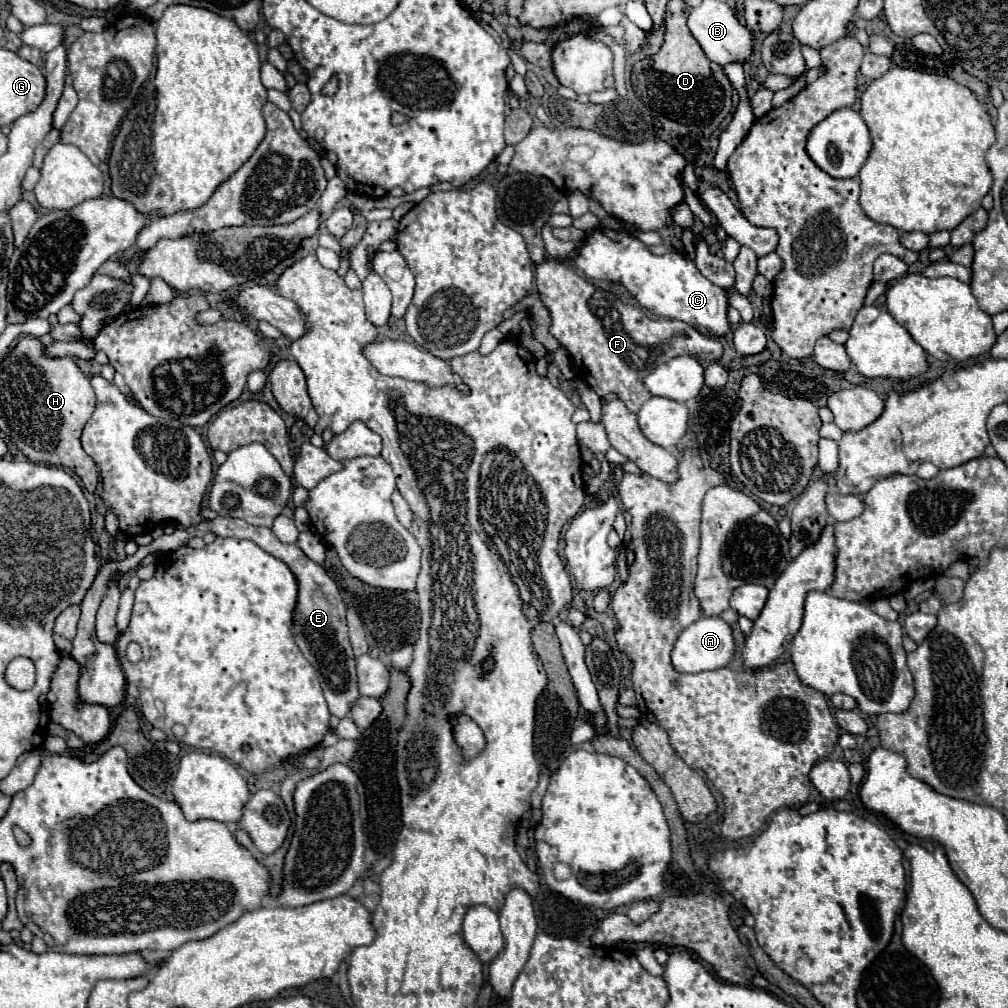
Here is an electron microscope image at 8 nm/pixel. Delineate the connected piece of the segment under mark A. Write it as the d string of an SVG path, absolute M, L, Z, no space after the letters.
M701 617L693 625L689 625L681 637L677 639L677 645L673 649L673 665L681 673L701 673L701 671L713 671L719 667L725 667L735 657L735 639L733 631L727 621L721 617Z

